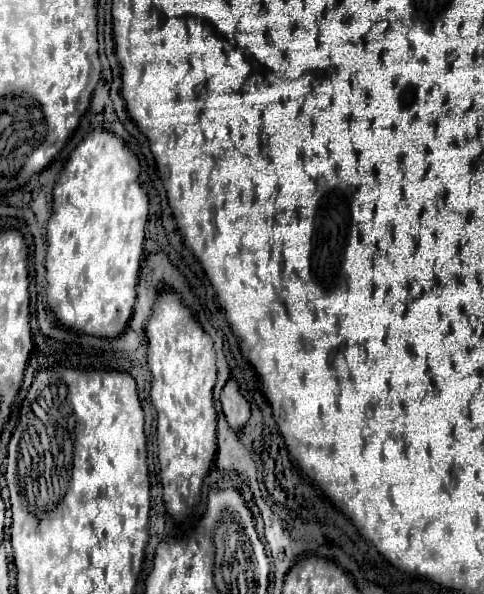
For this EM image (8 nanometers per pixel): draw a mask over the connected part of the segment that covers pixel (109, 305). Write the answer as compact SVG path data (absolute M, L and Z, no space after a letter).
M98 128L98 130L86 132L84 138L80 140L80 144L68 156L68 160L64 164L64 172L60 174L60 178L58 178L58 182L54 186L54 212L52 212L50 224L46 228L46 232L48 232L48 256L50 256L50 264L46 264L46 280L48 280L46 292L48 292L48 304L54 310L54 316L58 318L60 324L64 324L66 328L80 330L84 334L108 336L108 338L118 336L126 328L126 322L132 316L132 308L134 308L134 300L136 300L136 282L138 282L140 262L144 258L142 242L144 242L146 220L148 220L148 196L140 186L140 164L138 164L136 154L132 152L132 148L110 130Z

